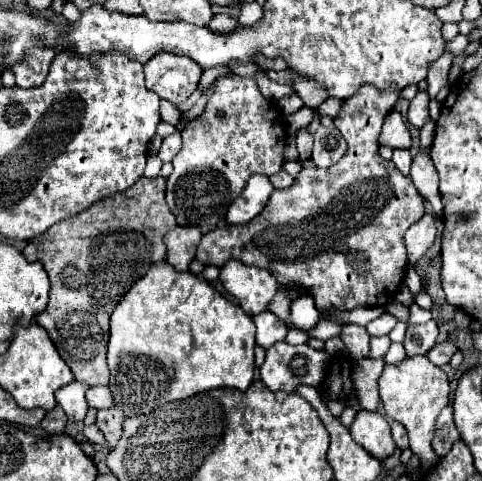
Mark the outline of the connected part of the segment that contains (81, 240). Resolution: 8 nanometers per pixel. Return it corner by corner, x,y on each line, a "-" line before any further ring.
139,178
129,190
117,192
101,202
95,202
85,212
75,218
63,220
51,226
45,234
33,238
23,256
27,260
39,260
51,282
49,304
47,308
35,316
35,322
43,326
53,340
57,352
65,358
67,366
73,370
75,380
85,382
87,386
107,384
109,368
107,368
107,340
109,340
109,316
117,302
125,296
125,292
139,280
151,264
161,262
165,258
163,236
167,230
175,228
175,216
165,204
165,178

